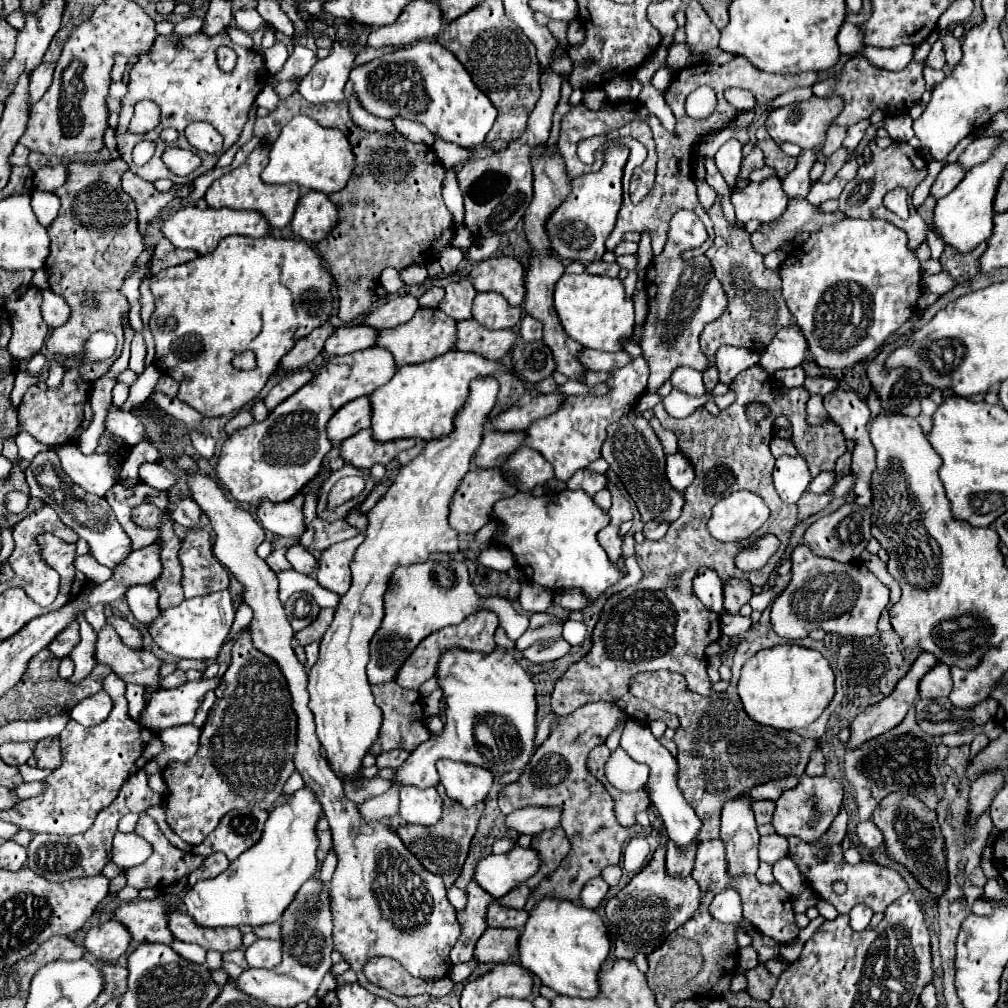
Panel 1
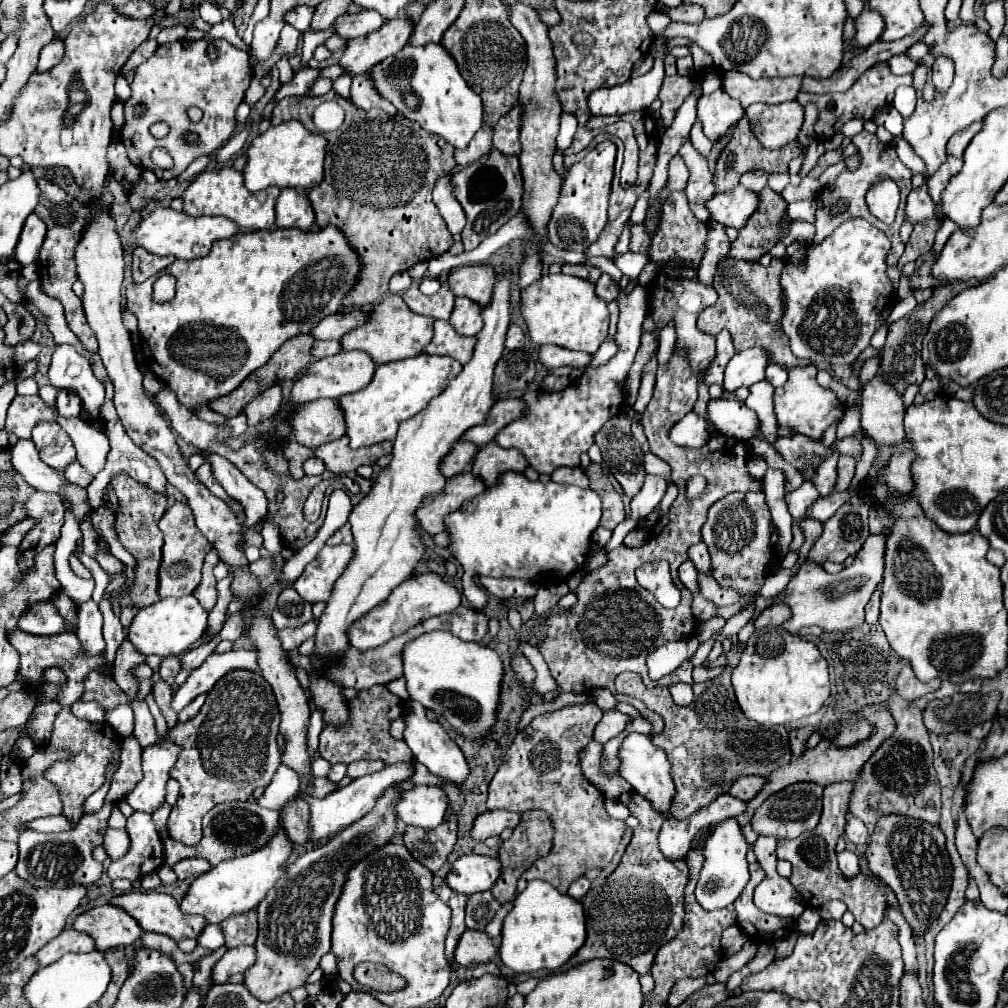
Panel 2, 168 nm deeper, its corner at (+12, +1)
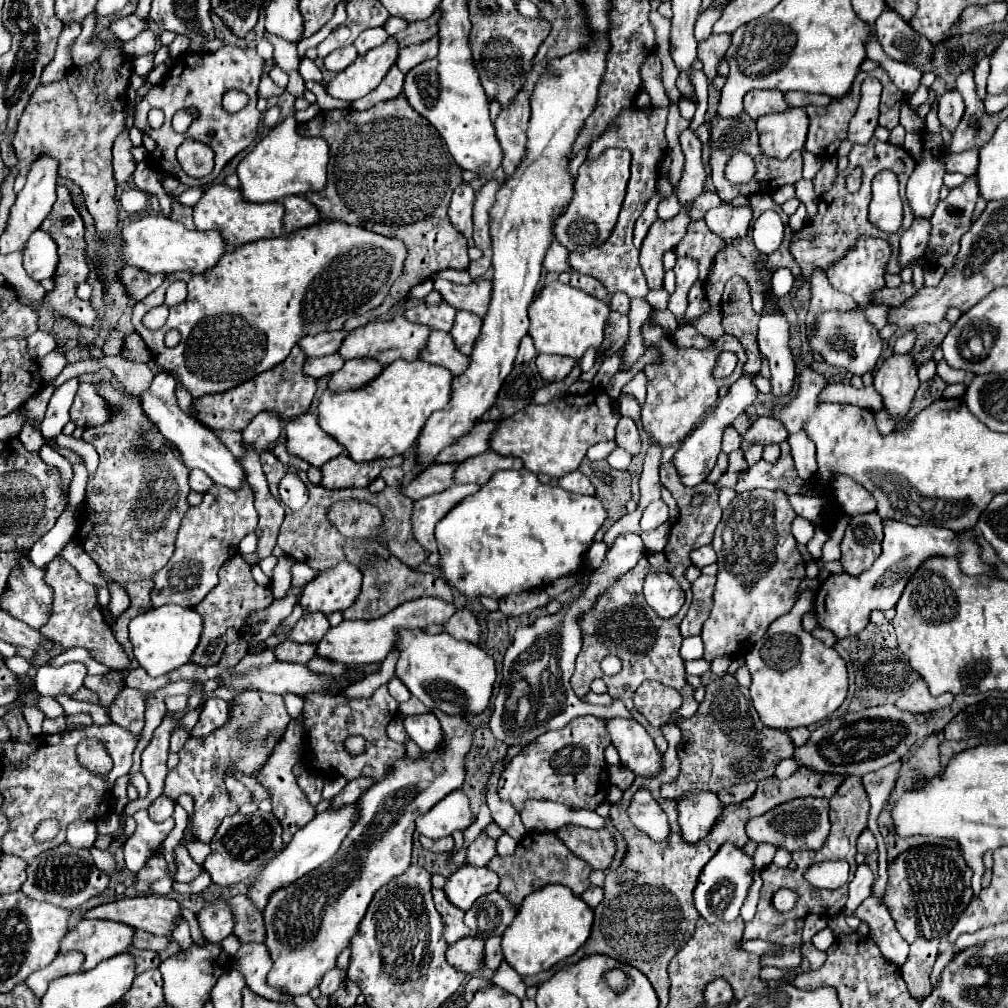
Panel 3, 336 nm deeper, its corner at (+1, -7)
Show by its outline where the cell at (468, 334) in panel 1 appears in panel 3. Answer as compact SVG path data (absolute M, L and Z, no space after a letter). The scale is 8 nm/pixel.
M431 330L427 346L419 352L419 360L443 366L453 374L461 374L467 366L467 356L463 356L463 354L459 354L459 350L455 350L455 346L451 342L451 334L439 332L439 330Z

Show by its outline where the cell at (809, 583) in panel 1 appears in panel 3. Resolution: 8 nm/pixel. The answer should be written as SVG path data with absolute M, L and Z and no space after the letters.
M885 518L885 538L883 538L883 552L875 560L875 564L863 572L861 576L849 576L849 574L831 574L819 592L815 594L815 612L819 618L819 626L829 628L839 640L859 634L869 624L871 610L889 610L895 608L897 600L901 598L909 578L917 572L919 566L923 566L925 560L933 556L947 556L957 558L959 568L965 576L987 576L997 578L997 572L991 564L985 564L981 560L981 544L977 542L975 530L965 532L953 532L947 528L937 528L931 524L911 526L899 520Z

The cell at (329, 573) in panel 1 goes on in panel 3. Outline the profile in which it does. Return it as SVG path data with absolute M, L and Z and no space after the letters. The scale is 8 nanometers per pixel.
M341 562L339 566L321 572L313 582L303 588L299 604L305 612L331 612L347 610L361 592L361 570L353 564Z

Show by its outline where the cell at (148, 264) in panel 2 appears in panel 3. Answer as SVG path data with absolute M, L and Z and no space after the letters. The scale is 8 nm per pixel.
M131 266L117 270L117 280L125 286L127 296L133 300L143 300L149 296L161 282L165 274L139 274L137 270L131 270Z

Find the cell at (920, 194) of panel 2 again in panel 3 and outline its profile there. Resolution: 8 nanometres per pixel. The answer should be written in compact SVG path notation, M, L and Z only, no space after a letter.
M929 220L911 224L911 228L899 240L899 266L905 268L923 256L923 250L927 246L927 234L929 234Z

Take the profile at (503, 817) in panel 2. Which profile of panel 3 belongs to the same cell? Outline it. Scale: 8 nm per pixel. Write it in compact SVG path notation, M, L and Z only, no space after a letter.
M481 834L473 844L469 844L467 848L467 858L465 864L469 866L487 866L487 862L495 856L495 840L487 838L485 834Z

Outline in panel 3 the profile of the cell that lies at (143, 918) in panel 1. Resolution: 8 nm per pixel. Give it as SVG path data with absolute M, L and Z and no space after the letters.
M81 920L71 928L59 946L59 952L81 952L85 956L81 970L91 970L101 960L121 954L131 946L133 930L127 924L107 920Z

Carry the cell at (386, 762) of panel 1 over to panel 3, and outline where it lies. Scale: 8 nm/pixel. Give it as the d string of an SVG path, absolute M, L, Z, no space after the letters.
M357 778L357 780L351 780L333 800L331 800L331 806L333 810L339 810L339 806L347 806L347 804L353 804L355 800L359 800L359 796L373 784L373 778Z

